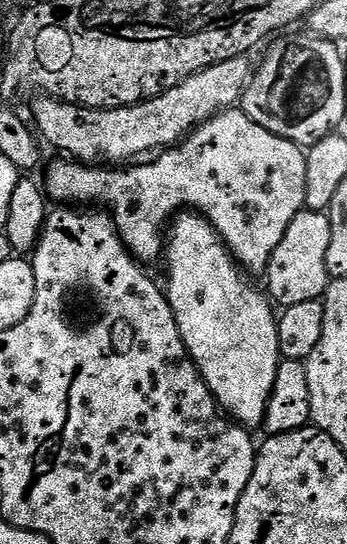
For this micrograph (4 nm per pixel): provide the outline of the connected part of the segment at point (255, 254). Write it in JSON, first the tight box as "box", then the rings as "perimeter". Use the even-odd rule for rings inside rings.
{"box":[42,107,307,274],"perimeter":[[[236,107],[225,109],[224,112],[217,113],[215,117],[211,117],[209,121],[203,121],[203,123],[196,129],[193,129],[179,145],[171,149],[163,150],[159,155],[153,156],[143,163],[133,164],[131,167],[116,167],[111,169],[108,167],[97,167],[92,163],[81,163],[75,159],[60,160],[64,161],[54,162],[53,165],[49,167],[48,174],[45,175],[44,181],[42,180],[42,188],[47,196],[47,200],[52,203],[59,203],[64,207],[104,207],[100,205],[108,205],[109,210],[107,209],[107,212],[110,214],[113,223],[116,224],[116,230],[120,232],[121,241],[123,241],[129,253],[141,263],[156,261],[159,257],[161,260],[162,254],[166,249],[166,226],[181,211],[188,210],[199,213],[201,217],[207,219],[208,222],[216,228],[216,234],[218,234],[224,241],[224,244],[228,246],[229,253],[236,258],[237,262],[239,262],[249,274],[263,274],[270,263],[270,255],[274,255],[274,247],[278,247],[278,243],[282,243],[282,235],[286,235],[286,227],[290,227],[290,223],[293,219],[305,208],[304,200],[306,199],[307,171],[305,150],[299,145],[290,143],[286,139],[282,139],[278,135],[266,131],[266,127],[258,127],[258,123],[254,123],[254,119],[250,119],[243,111]]]}

